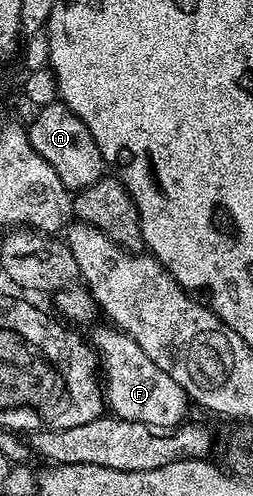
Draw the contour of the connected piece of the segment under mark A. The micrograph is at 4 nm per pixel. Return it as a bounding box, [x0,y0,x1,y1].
[28,102,108,193]

